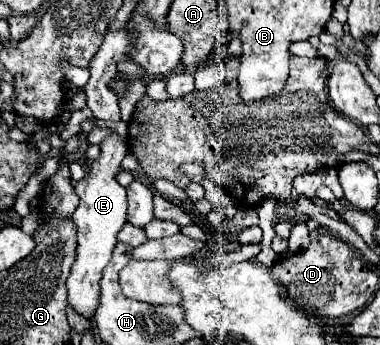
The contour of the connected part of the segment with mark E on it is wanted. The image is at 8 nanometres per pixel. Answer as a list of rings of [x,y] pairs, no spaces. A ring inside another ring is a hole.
[[[109,134],[101,144],[99,158],[91,164],[91,170],[85,178],[81,178],[75,186],[79,196],[79,206],[73,212],[73,222],[77,224],[77,260],[71,268],[71,276],[67,278],[67,300],[69,306],[83,318],[91,320],[99,306],[99,280],[103,268],[111,260],[111,252],[117,244],[117,234],[127,222],[127,196],[125,188],[115,180],[121,172],[121,160],[127,156],[127,138],[119,134]]]

